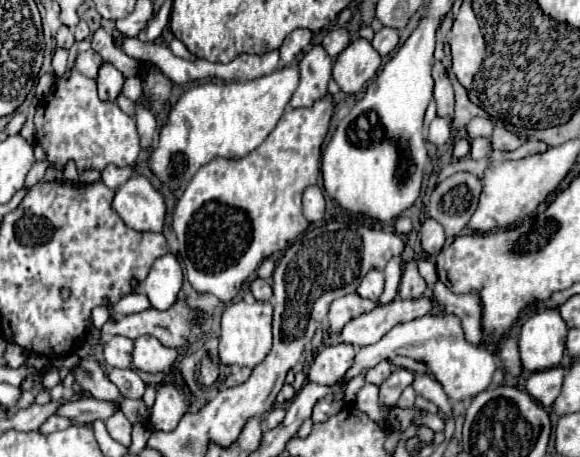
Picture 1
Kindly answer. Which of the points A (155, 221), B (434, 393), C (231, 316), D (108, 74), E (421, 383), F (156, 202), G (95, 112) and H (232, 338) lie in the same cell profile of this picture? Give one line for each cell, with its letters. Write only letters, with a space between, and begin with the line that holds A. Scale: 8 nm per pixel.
A F
B E
C H
D
G

